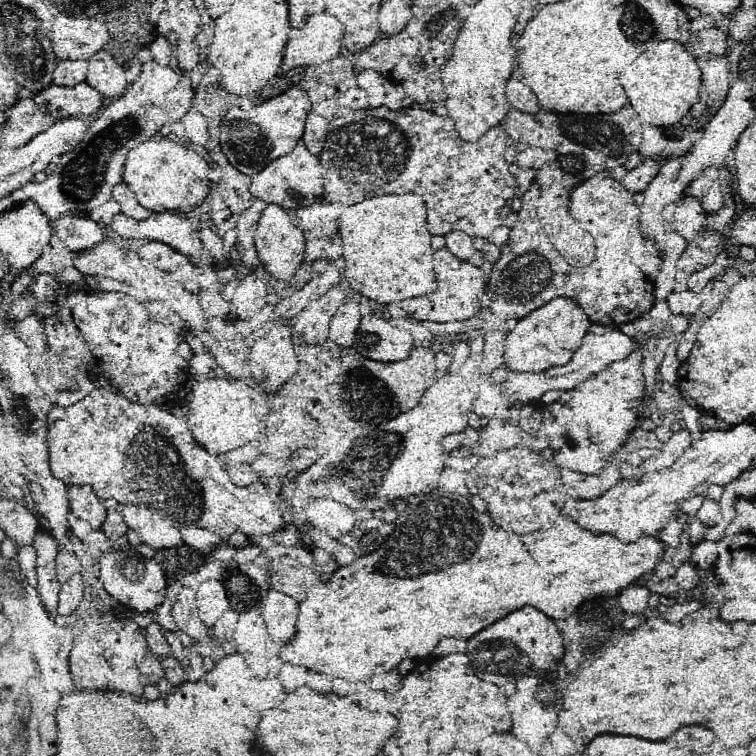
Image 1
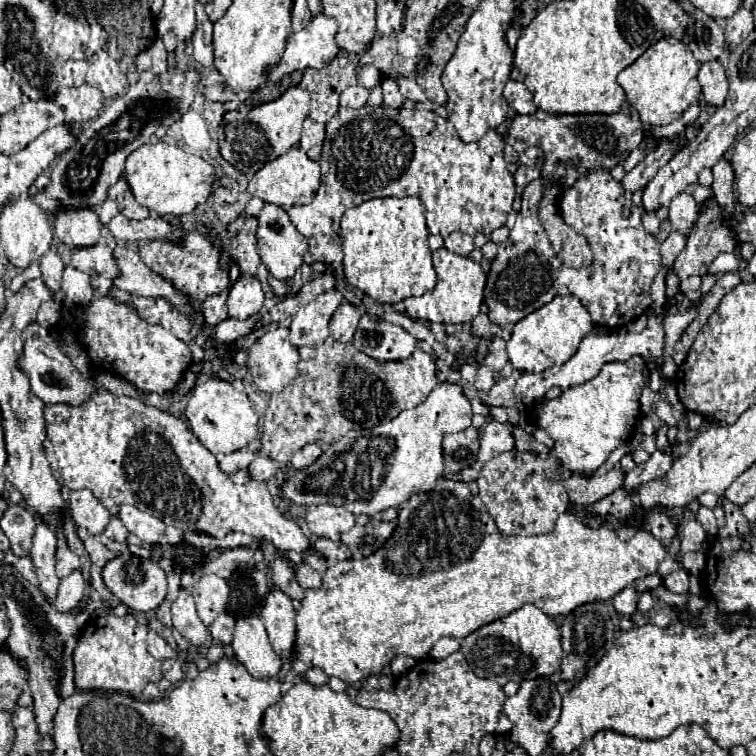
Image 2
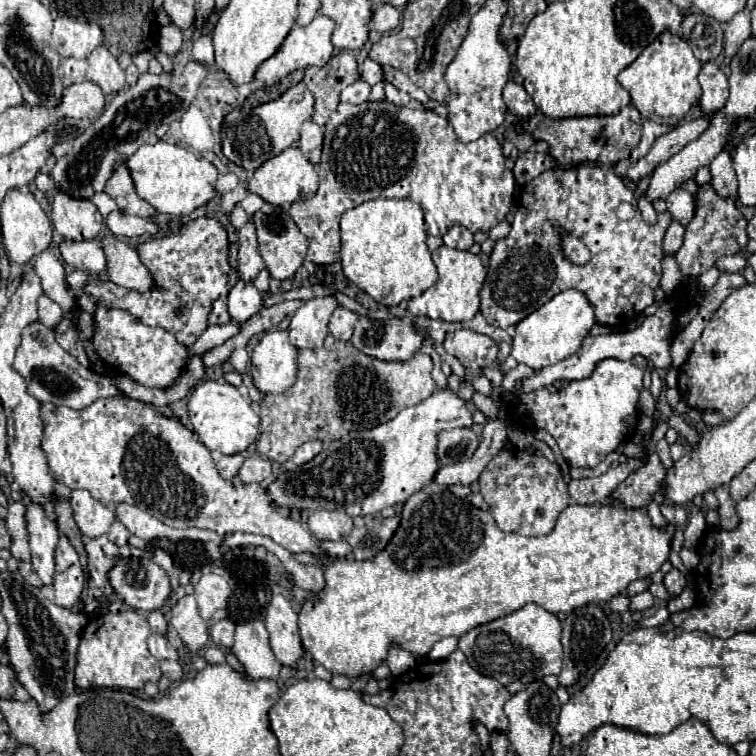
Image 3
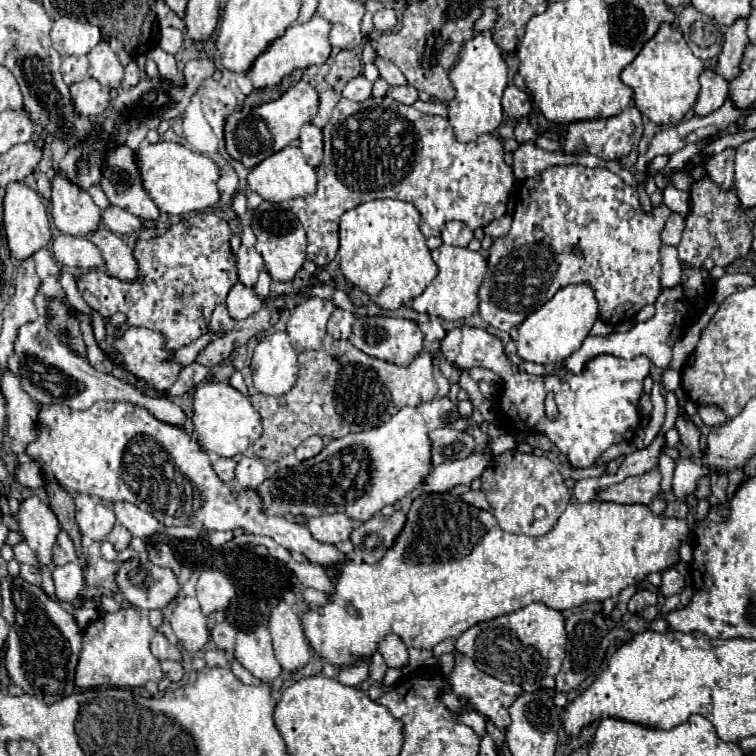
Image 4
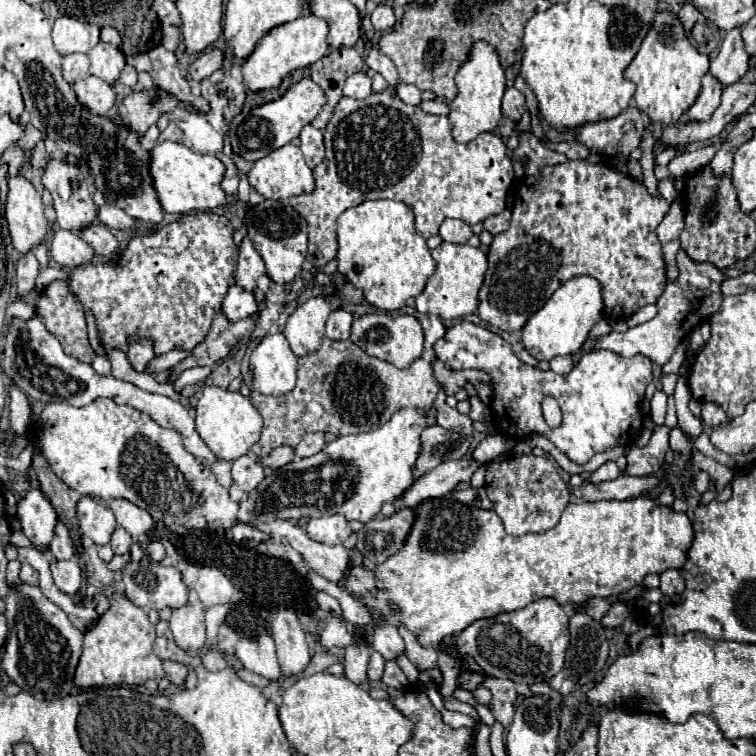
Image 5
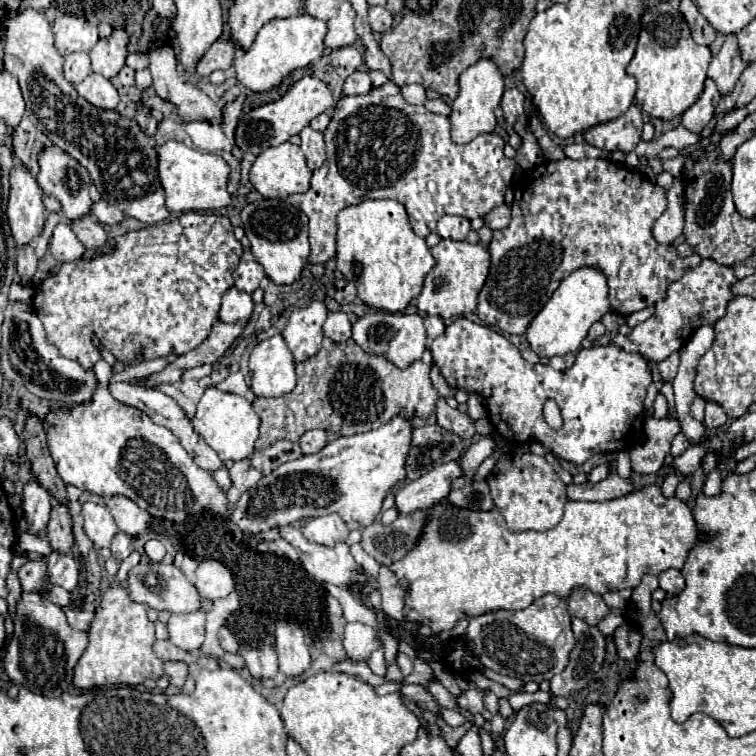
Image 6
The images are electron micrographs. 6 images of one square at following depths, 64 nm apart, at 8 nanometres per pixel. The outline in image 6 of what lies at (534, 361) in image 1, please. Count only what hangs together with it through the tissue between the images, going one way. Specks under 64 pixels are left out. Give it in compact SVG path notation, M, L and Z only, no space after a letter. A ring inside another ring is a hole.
M580 268L560 282L560 288L530 322L526 330L526 340L540 358L552 358L556 354L562 356L568 352L576 354L582 348L582 340L586 338L590 326L596 320L602 320L608 310L610 304L606 276L596 268Z

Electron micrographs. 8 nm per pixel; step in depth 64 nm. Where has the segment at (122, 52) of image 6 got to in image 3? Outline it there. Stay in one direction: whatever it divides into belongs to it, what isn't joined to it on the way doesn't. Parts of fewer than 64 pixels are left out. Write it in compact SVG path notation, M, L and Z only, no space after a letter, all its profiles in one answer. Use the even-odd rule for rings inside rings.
M98 46L88 56L88 72L86 78L102 88L104 94L116 94L124 88L126 76L124 70L118 66L118 60L108 52L106 46Z

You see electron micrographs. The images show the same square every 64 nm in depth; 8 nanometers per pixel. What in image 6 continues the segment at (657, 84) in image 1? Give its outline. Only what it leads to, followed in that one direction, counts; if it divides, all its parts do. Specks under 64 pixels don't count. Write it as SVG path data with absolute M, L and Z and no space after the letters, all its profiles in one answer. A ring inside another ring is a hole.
M660 2L658 6L648 8L642 18L642 32L638 38L636 54L626 70L638 82L636 104L652 118L672 120L682 116L682 112L686 112L704 90L710 58L710 48L698 46L692 40L680 10L676 10L670 2Z

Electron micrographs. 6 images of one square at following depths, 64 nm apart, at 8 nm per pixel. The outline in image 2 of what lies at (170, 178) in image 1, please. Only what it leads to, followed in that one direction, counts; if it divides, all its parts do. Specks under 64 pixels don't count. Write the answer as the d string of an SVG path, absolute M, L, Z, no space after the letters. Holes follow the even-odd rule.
M156 140L142 144L138 150L134 150L126 160L126 180L130 184L130 190L134 198L150 210L154 216L164 214L188 214L192 212L200 202L204 202L212 190L212 166L192 154L186 146Z

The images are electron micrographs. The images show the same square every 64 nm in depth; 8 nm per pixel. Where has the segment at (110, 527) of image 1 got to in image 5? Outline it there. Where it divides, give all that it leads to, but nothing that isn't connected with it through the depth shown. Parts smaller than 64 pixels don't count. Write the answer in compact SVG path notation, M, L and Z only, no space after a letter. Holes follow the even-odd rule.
M118 526L110 538L110 546L114 554L126 554L130 550L130 544L132 544L132 536L128 536L128 532L124 532L124 528Z

